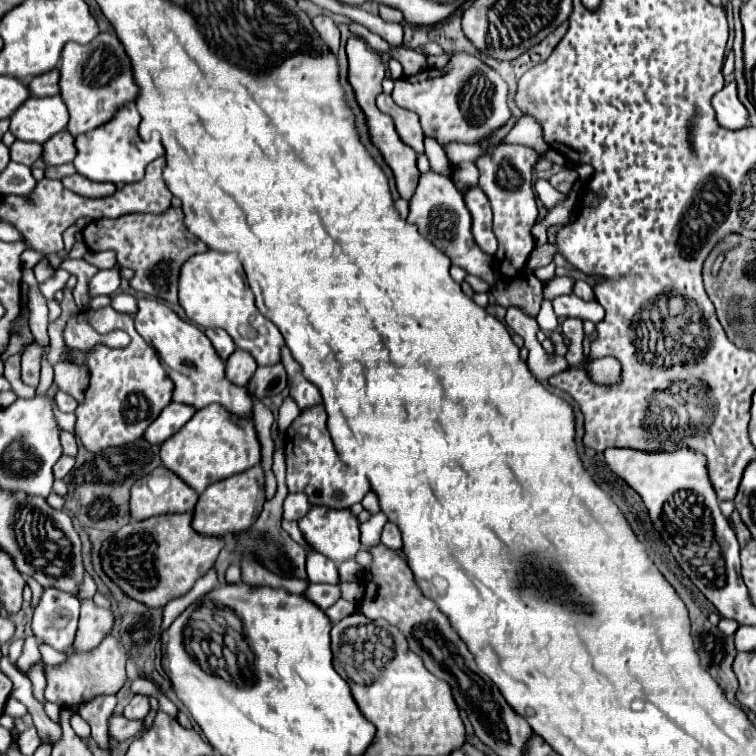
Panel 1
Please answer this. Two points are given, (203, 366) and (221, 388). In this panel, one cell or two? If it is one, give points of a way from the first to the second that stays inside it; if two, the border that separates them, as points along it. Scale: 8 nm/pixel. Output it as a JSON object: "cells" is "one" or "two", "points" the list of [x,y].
{"cells":"one","points":[[208,380]]}

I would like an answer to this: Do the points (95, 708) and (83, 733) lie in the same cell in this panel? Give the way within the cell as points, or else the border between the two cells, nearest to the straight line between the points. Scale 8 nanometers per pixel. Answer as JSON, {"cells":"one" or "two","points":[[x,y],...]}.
{"cells":"two","points":[[78,712],[80,714],[80,717],[84,719],[84,721],[86,721],[86,723],[88,723],[88,725],[91,727],[91,737]]}

